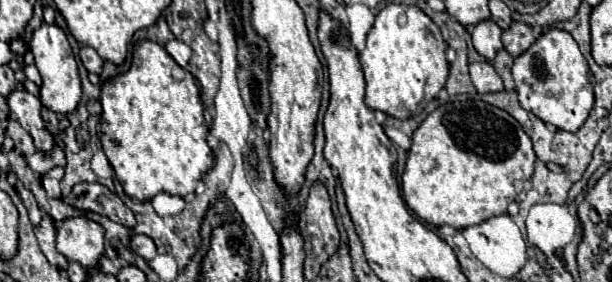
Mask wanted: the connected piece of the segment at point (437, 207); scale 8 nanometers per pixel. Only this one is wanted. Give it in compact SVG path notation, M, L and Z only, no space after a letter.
M455 101L455 103L445 103L441 107L437 107L431 115L427 115L427 119L419 125L419 129L413 133L411 137L411 149L407 153L407 163L405 163L405 173L401 179L401 189L403 189L403 199L409 205L409 209L413 209L415 215L419 215L423 221L435 225L435 227L443 227L449 225L453 229L465 229L477 223L483 223L489 217L497 217L507 213L509 203L513 203L517 199L517 195L523 189L523 183L531 177L533 173L533 165L535 165L535 151L531 145L531 139L527 137L527 133L523 131L523 127L503 109L497 109L493 105L487 105L485 101Z

